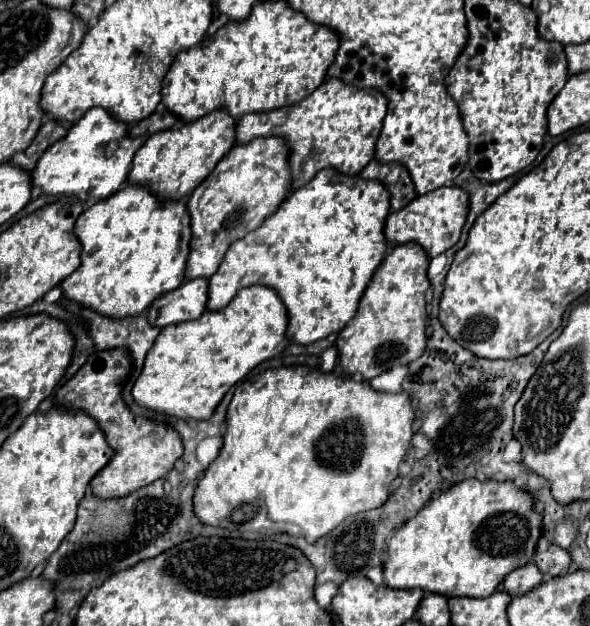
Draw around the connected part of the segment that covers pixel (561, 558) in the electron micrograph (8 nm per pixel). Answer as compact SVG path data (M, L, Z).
M549 546L545 552L535 554L535 564L545 574L545 578L553 578L559 574L565 574L571 566L571 556L567 550L559 546Z

